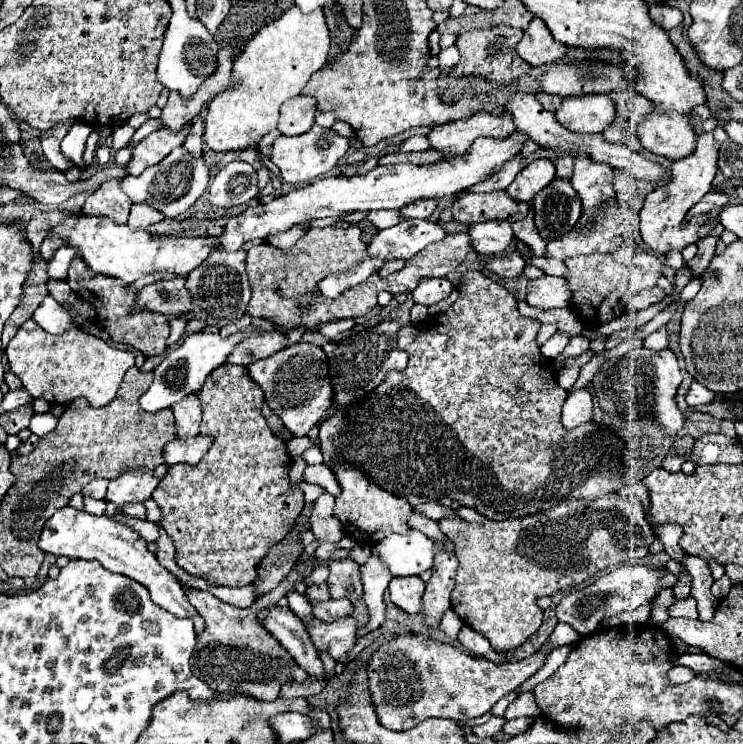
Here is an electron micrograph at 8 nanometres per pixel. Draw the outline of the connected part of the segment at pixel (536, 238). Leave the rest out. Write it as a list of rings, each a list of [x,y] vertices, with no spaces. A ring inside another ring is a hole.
[[[530,206],[528,216],[524,220],[512,224],[512,230],[514,230],[514,236],[518,240],[522,240],[524,244],[528,244],[534,250],[534,256],[544,256],[544,252],[546,252],[546,240],[540,238],[540,234],[534,228],[534,212],[532,212],[532,206]]]

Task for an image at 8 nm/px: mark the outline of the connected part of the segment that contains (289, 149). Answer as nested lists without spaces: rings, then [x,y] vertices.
[[[314,124],[312,130],[308,130],[300,136],[278,136],[272,144],[270,158],[280,168],[284,182],[304,184],[304,182],[310,182],[310,180],[330,172],[336,166],[336,162],[340,160],[340,156],[344,156],[348,152],[348,148],[350,148],[348,138],[342,138],[334,130],[326,130],[326,128]]]

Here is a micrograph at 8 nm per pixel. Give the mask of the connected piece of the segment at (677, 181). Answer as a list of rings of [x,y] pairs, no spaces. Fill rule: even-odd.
[[[716,126],[714,132],[702,132],[698,136],[698,146],[692,156],[682,158],[672,162],[672,176],[666,184],[660,184],[652,194],[646,196],[646,202],[642,206],[642,240],[656,252],[656,254],[666,254],[670,250],[682,250],[688,244],[696,242],[698,228],[710,220],[710,214],[700,214],[682,228],[682,222],[686,222],[688,210],[696,204],[696,194],[698,194],[698,170],[714,170],[714,154],[718,154],[722,142],[726,140],[726,134],[722,126]]]

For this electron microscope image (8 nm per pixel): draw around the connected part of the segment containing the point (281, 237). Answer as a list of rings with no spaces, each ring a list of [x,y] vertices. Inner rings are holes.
[[[294,225],[290,230],[276,234],[275,236],[270,236],[267,238],[267,242],[271,245],[280,248],[281,250],[287,251],[295,243],[306,234],[308,231],[308,226],[304,225]]]

